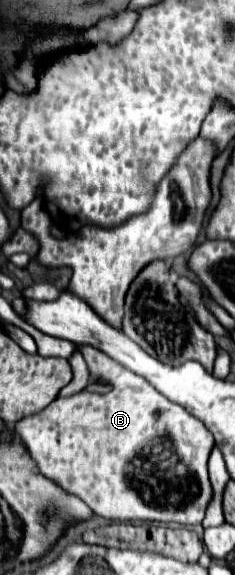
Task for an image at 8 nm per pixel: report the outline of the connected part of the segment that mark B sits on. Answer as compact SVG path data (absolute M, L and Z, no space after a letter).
M76 346L74 354L68 360L74 378L72 384L68 384L60 392L60 396L72 396L84 390L90 382L90 374L94 380L108 380L112 384L112 390L108 394L102 394L96 402L86 402L86 416L82 412L78 412L78 416L66 416L66 410L54 410L54 414L50 416L48 406L40 414L22 418L16 424L16 432L20 432L40 472L46 478L58 482L64 490L80 496L98 516L108 520L158 520L190 526L200 524L212 500L212 486L208 480L208 458L214 448L214 436L208 432L208 428L198 418L192 418L182 406L170 402L166 396L154 390L148 380L114 362L98 348L82 346L80 352L80 346Z

